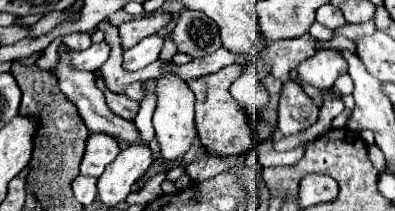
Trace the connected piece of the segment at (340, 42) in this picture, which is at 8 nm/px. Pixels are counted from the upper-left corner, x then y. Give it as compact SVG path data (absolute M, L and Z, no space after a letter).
M342 35L336 36L330 41L316 41L316 50L321 49L346 49L356 54L355 43Z

